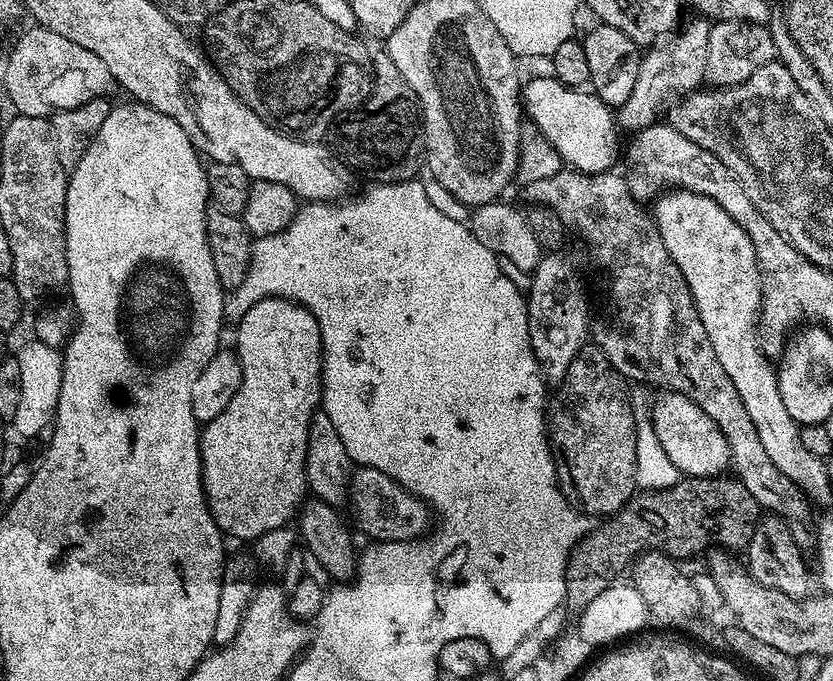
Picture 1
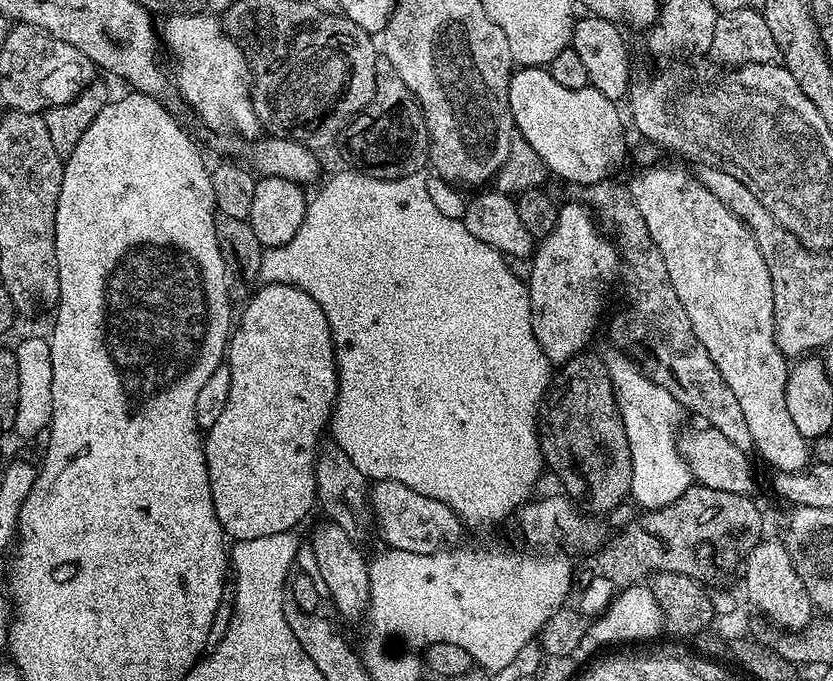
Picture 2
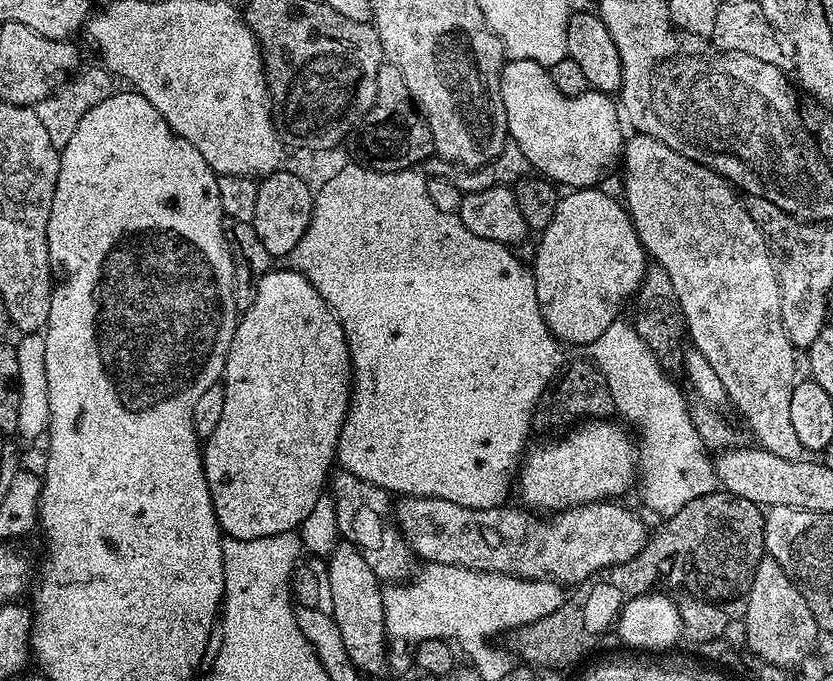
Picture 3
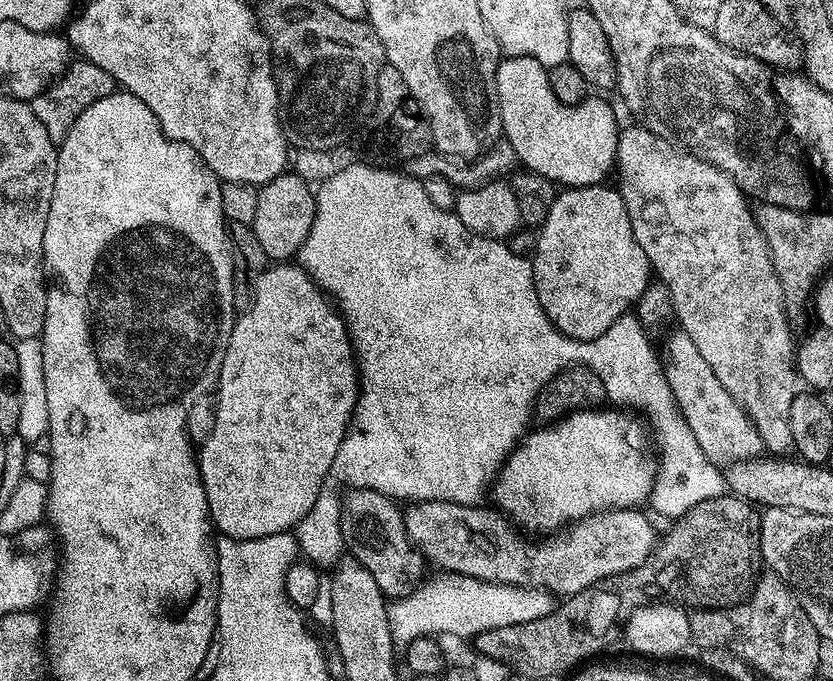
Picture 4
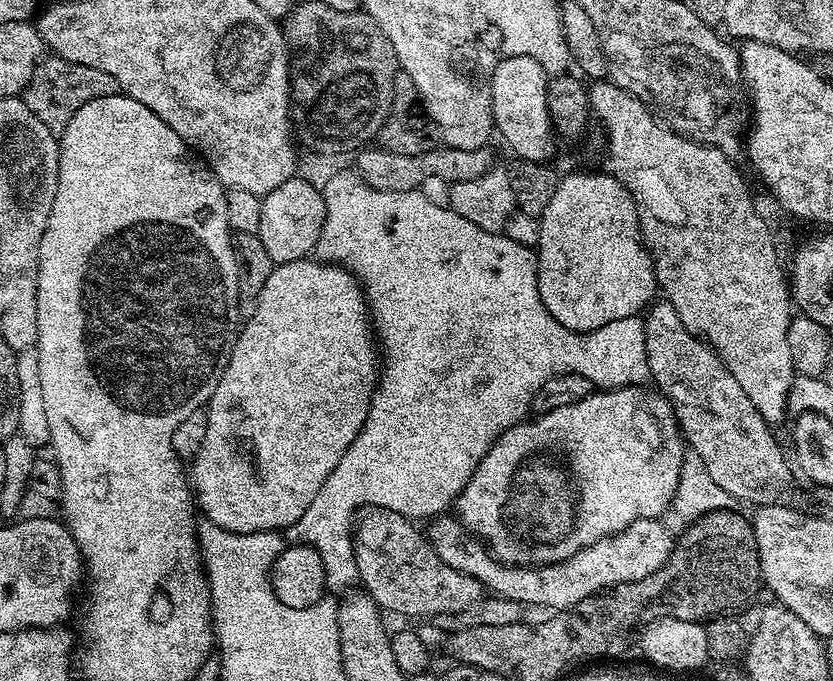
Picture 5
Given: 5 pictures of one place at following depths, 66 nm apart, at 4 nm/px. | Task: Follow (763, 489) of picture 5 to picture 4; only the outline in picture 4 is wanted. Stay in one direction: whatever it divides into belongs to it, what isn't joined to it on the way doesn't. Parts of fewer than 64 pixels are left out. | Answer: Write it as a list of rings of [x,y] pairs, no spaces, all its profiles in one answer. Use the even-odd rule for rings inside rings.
[[[673,330],[665,338],[662,367],[678,410],[682,418],[686,418],[686,426],[694,430],[694,438],[698,438],[698,446],[702,446],[702,454],[706,454],[710,463],[724,470],[731,465],[757,459],[765,451],[764,440],[758,434],[754,422],[744,407],[732,397],[730,390],[718,382],[706,358],[698,354],[698,346],[690,342],[690,334]]]

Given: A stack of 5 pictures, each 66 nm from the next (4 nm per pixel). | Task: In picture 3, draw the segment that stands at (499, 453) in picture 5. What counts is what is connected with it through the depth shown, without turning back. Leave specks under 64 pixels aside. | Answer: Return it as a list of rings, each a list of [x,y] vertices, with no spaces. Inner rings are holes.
[[[592,418],[587,422],[581,423],[579,426],[573,427],[576,428],[573,430],[569,436],[564,436],[561,440],[548,440],[545,444],[540,444],[537,448],[529,447],[527,449],[526,455],[523,457],[522,463],[518,468],[518,488],[520,484],[520,500],[519,503],[523,505],[525,509],[528,510],[540,510],[536,508],[552,508],[548,510],[563,510],[565,508],[574,508],[578,504],[594,504],[597,502],[608,502],[613,498],[624,498],[631,488],[634,488],[634,485],[638,480],[638,452],[634,447],[633,441],[632,444],[628,441],[628,436],[619,428],[616,424],[611,424],[613,421],[608,418]]]

